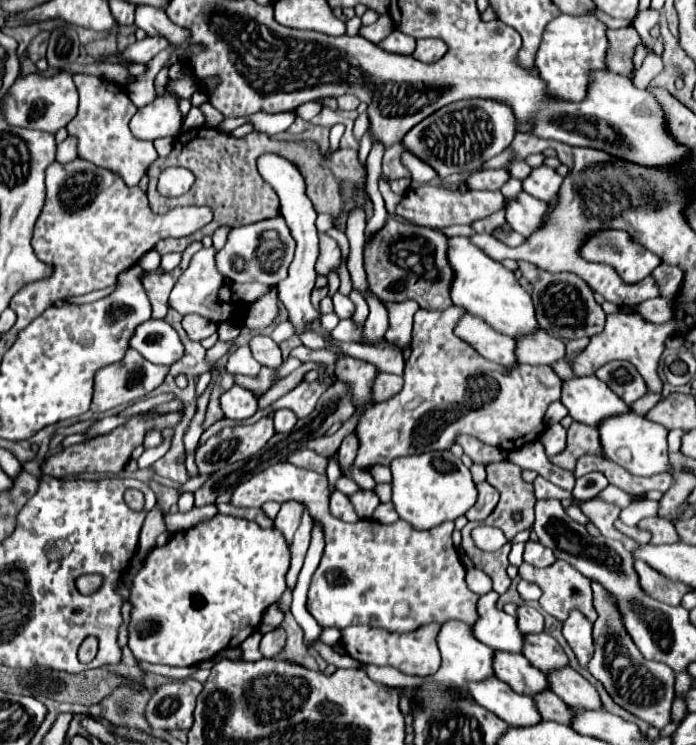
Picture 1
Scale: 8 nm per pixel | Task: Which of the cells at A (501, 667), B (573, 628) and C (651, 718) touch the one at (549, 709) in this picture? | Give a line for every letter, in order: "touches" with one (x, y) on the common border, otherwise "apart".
A: touches (540, 691)
B: apart
C: apart

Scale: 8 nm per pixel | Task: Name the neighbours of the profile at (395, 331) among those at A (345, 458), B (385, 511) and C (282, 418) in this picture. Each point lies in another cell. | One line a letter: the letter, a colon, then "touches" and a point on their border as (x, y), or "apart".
A: apart
B: apart
C: apart

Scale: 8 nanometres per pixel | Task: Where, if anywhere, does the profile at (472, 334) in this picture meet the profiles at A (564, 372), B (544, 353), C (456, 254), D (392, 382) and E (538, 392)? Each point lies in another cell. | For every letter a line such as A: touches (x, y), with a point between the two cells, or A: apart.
A: apart
B: touches (514, 351)
C: touches (488, 324)
D: apart
E: touches (474, 349)

